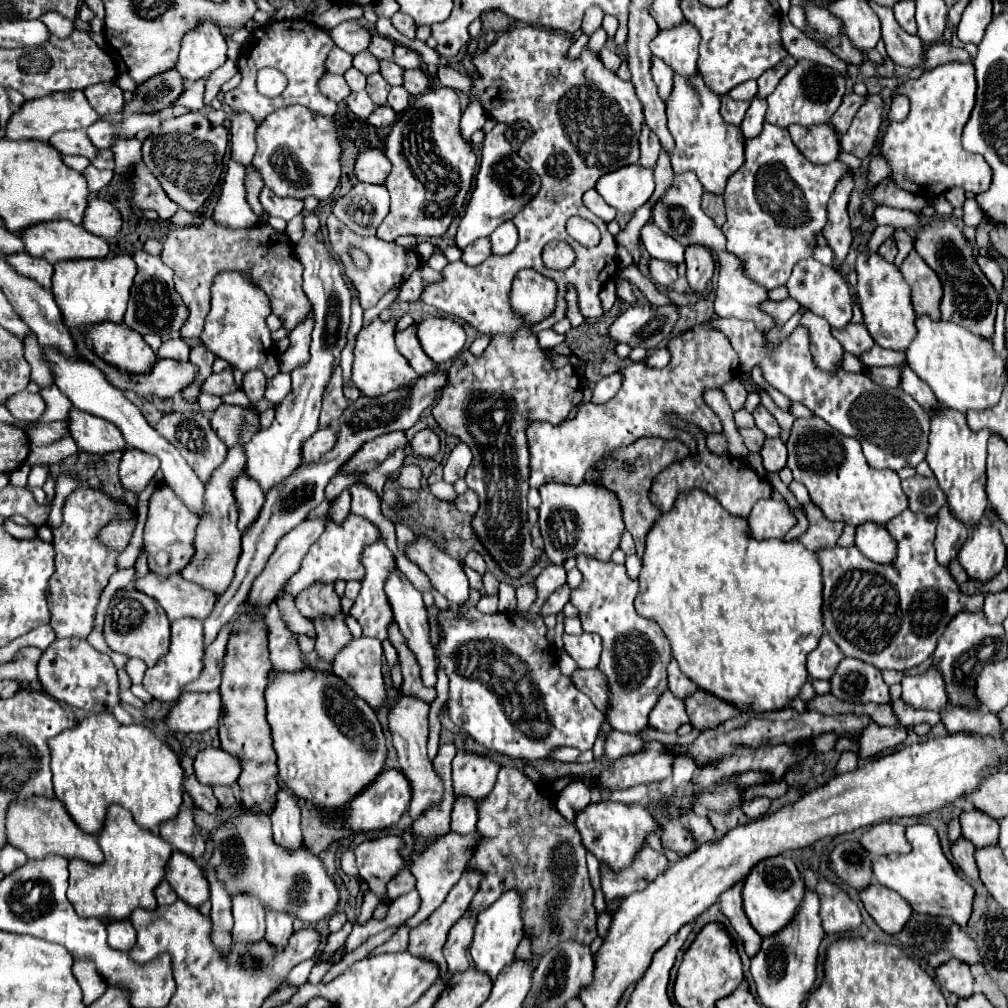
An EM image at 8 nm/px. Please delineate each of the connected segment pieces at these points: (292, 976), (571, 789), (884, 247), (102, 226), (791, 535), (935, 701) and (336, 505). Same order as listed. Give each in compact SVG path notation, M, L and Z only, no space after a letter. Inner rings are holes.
M318 954L318 956L316 956L316 958L312 958L312 960L300 962L298 966L294 966L294 968L290 970L290 974L288 974L288 976L286 976L286 980L282 982L282 986L284 986L284 984L288 984L288 986L302 986L302 984L306 984L308 974L310 974L310 968L312 968L316 962L320 962L320 960L330 960L330 958L332 958L332 954L330 954L330 956Z
M572 782L568 788L564 788L564 792L556 800L558 812L570 824L574 824L576 814L580 810L584 810L588 804L590 804L590 788L586 784L582 784L582 782Z
M893 236L889 237L879 247L879 255L883 257L887 262L892 263L896 254L898 253L896 241Z
M90 198L84 210L82 226L96 236L112 238L118 234L122 226L122 218L120 218L120 212L114 208L114 204L110 204L108 200Z
M790 508L790 510L792 510L792 514L796 516L796 526L786 534L786 540L794 540L794 538L802 536L802 534L806 532L806 528L808 528L808 520L806 520L804 512L802 512L800 508Z
M928 668L928 672L920 676L904 676L902 678L902 702L916 710L934 710L942 712L948 704L944 692L944 680Z
M342 490L340 496L330 504L330 516L334 522L342 522L350 514L350 490Z

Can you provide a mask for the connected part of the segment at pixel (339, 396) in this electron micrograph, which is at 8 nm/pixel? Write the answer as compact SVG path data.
M338 365L332 372L328 388L324 390L322 400L322 412L320 412L320 426L330 426L334 420L340 418L340 412L348 406L348 400L344 398L342 369Z

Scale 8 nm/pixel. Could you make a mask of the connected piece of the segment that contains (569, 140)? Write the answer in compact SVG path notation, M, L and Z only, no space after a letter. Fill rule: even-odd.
M518 26L512 28L510 32L502 34L494 44L488 46L486 52L480 52L474 56L474 64L480 72L480 78L468 78L462 72L442 66L438 70L438 80L442 86L466 92L468 96L478 96L484 112L494 116L498 122L520 122L526 120L532 126L532 136L522 144L522 148L518 150L520 156L530 164L530 168L540 176L542 180L542 188L536 194L536 200L532 200L532 204L528 204L528 208L524 208L524 212L520 212L512 222L516 224L518 232L520 232L520 240L516 244L516 248L506 254L506 256L492 256L486 258L482 264L476 266L466 266L460 262L450 262L444 270L442 282L430 284L424 288L422 292L422 302L444 310L446 314L452 314L464 322L468 322L472 328L476 328L482 334L488 336L496 336L496 334L504 334L504 336L514 336L518 332L518 316L512 312L510 308L510 286L514 280L514 274L522 268L532 268L548 278L552 278L558 286L558 296L556 296L556 308L552 312L552 316L544 318L540 324L532 324L530 330L536 334L540 330L552 328L558 320L564 318L566 314L566 300L564 300L564 292L566 292L566 284L574 284L578 290L578 300L580 300L580 310L584 314L586 320L592 318L600 318L604 314L602 310L602 300L600 300L600 290L602 286L616 274L618 264L616 264L616 240L614 236L606 230L606 224L594 216L582 202L582 196L586 190L594 188L596 182L604 176L610 174L618 168L630 166L638 162L640 150L638 150L638 138L640 138L640 130L644 124L644 116L642 116L642 104L636 98L634 92L634 84L632 82L624 82L622 78L618 78L614 72L606 70L604 64L600 62L600 58L590 52L588 48L584 48L584 52L580 54L582 58L576 60L566 60L566 52L568 52L572 44L572 38L560 32L550 32L550 30L542 30L536 26ZM594 118L602 118L600 120L600 130L598 132L592 128L592 120ZM570 216L582 216L588 218L590 222L594 222L600 228L600 244L596 248L584 248L582 244L578 244L576 240L572 240L566 232L566 220ZM552 240L564 240L568 242L574 252L576 252L576 260L570 268L566 270L550 270L544 266L542 262L542 248L552 242Z

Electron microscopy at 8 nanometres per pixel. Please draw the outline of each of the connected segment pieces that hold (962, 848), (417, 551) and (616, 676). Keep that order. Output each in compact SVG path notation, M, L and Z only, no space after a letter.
M960 838L954 846L952 846L952 856L954 856L954 860L956 860L956 864L960 866L960 870L970 878L970 880L980 880L980 876L978 876L978 866L976 866L976 860L974 860L974 846L968 842L968 840L964 840L964 838Z
M420 534L418 540L408 546L406 554L430 576L434 588L444 594L450 604L464 604L468 600L470 584L460 562L440 550L432 538Z
M580 554L576 556L576 568L582 572L582 582L578 588L572 590L570 594L570 602L578 608L580 612L580 620L582 620L582 628L584 632L594 632L602 638L602 658L600 658L600 670L608 676L608 686L614 694L612 698L612 708L608 708L606 718L608 722L614 726L614 730L620 732L632 732L638 734L640 728L644 728L648 724L648 714L652 712L654 704L660 700L660 696L666 692L668 688L668 664L672 660L672 648L670 642L666 640L664 632L660 630L658 622L644 618L636 612L634 608L634 598L638 592L638 580L630 578L626 574L626 566L624 564L616 564L616 562L600 562L594 560L592 556Z

